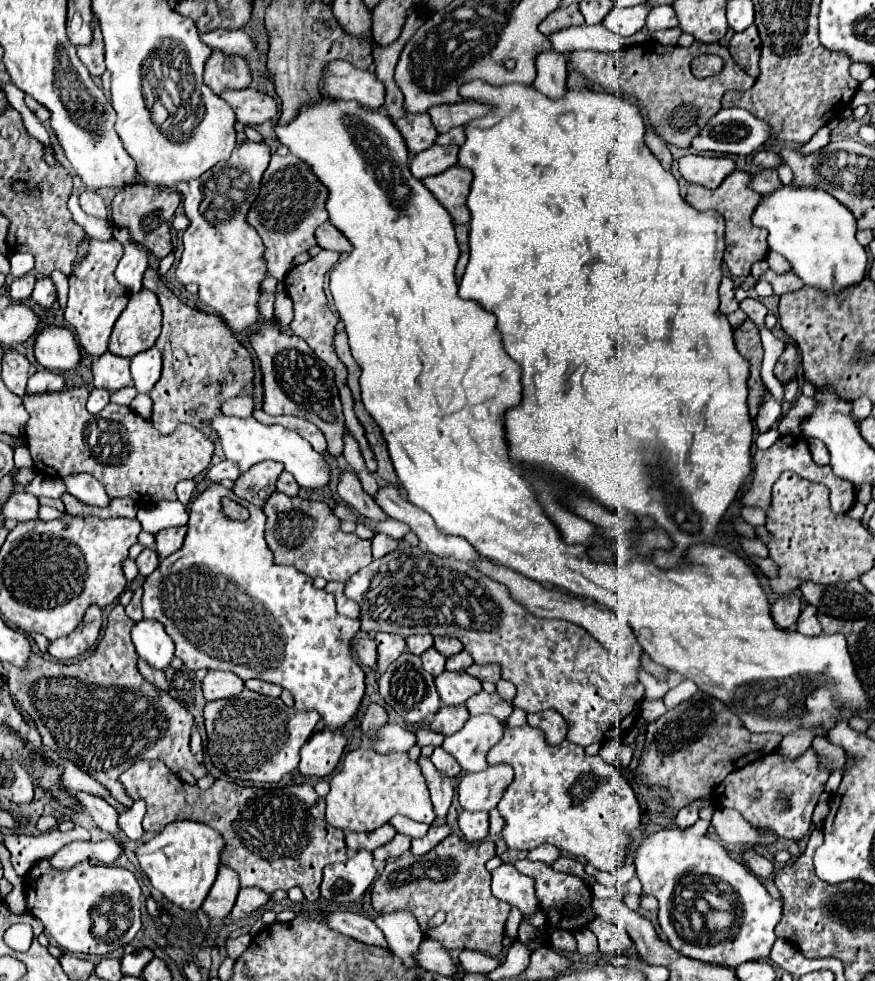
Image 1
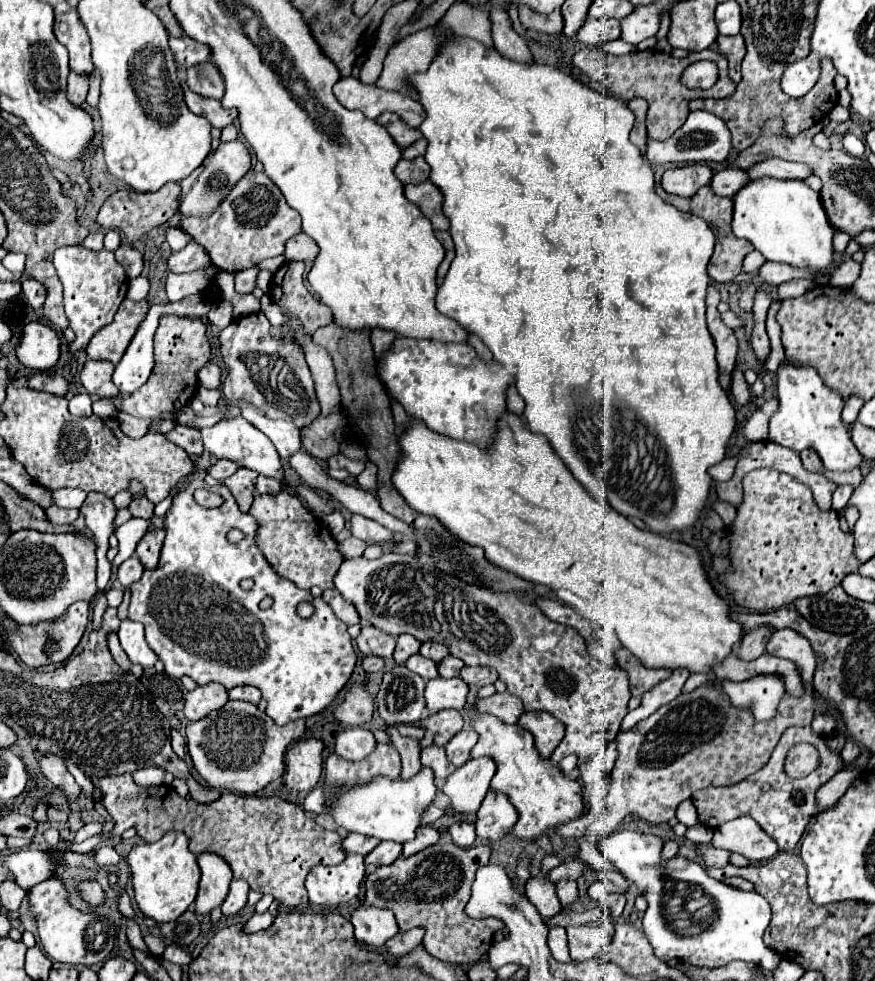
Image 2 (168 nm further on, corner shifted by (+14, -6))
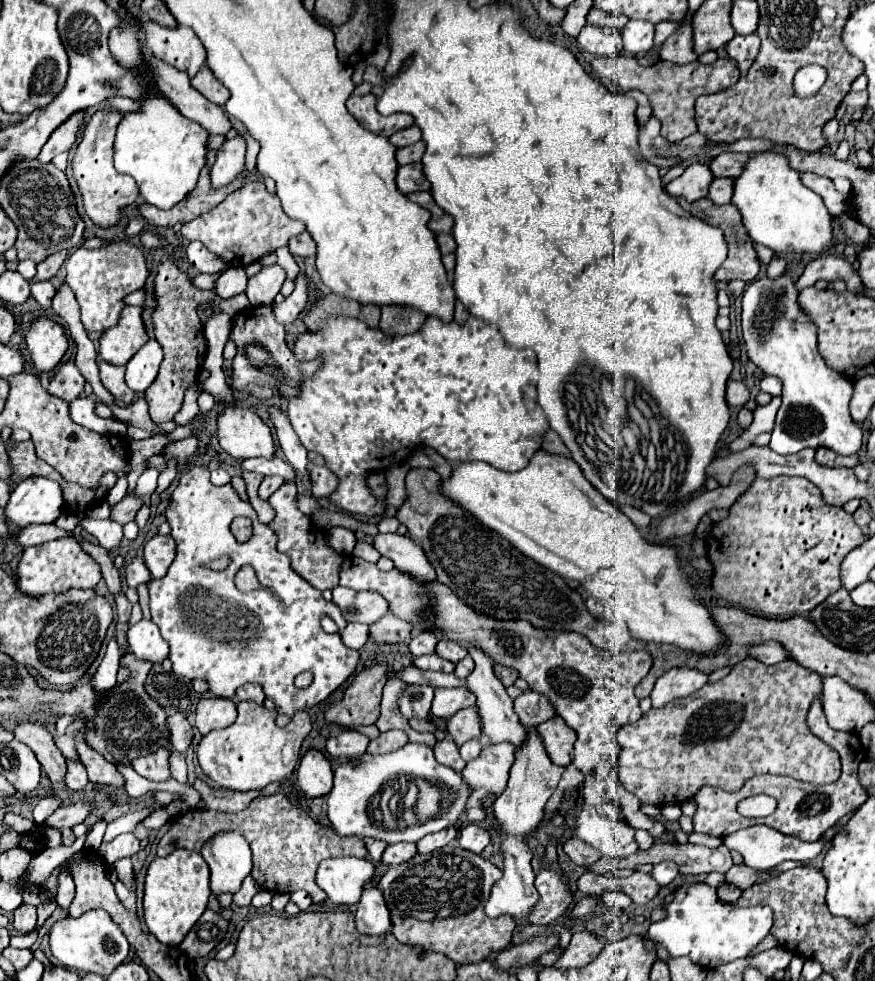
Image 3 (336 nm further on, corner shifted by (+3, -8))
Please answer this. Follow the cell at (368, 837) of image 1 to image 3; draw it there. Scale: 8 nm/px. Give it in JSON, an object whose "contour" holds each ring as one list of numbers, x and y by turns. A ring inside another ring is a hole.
{"contour":[[365,838,365,848,367,848,369,858,371,858,373,862,379,862,383,850,387,848,387,844,381,842,381,840,375,840,375,838]]}

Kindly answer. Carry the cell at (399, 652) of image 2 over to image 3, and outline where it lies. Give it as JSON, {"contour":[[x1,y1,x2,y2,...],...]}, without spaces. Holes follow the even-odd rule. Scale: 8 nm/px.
{"contour":[[419,632,413,636,413,640,409,642,409,652,413,654,413,658,423,656,423,654,433,654,435,646,437,646,437,636,433,632]]}

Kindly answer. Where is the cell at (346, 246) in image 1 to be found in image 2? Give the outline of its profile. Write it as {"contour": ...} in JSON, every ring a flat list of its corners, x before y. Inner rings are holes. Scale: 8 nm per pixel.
{"contour":[[302,232,296,234,294,238,290,238,290,240,286,242,284,258,286,258,288,262,292,262,292,260,302,260,302,262,314,260,316,254,318,254,318,246,314,246,312,238,306,236,306,234,302,234]]}

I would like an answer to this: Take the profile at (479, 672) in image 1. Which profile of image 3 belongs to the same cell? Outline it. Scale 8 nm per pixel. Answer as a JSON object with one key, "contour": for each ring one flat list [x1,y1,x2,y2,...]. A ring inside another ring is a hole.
{"contour":[[495,664,495,674,497,674,497,678,503,682,503,686,511,686,511,684,515,684,515,680,519,678,515,670,509,670,509,668,501,666,501,664]]}

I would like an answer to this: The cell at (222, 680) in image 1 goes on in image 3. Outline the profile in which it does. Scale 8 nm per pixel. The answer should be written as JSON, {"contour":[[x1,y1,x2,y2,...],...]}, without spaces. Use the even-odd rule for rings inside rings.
{"contour":[[201,698,195,708,195,726,205,736,215,728,225,728,237,718,237,704,231,698]]}

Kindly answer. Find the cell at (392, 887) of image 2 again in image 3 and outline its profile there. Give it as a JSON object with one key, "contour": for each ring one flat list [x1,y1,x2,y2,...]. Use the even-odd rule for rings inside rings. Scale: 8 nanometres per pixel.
{"contour":[[457,842,431,854,415,854,409,862,389,868,379,880,379,890,391,912,393,936,401,944,441,952,455,964,487,960,511,944,515,930,511,916,491,920,483,914,491,886,499,878,501,870,497,866,479,854,463,850]]}

